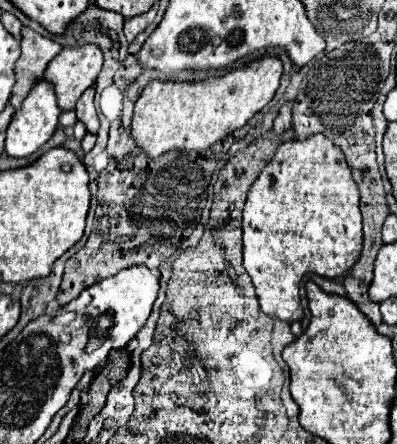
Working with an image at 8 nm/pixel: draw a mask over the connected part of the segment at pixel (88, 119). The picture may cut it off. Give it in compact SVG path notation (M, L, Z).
M92 86L92 90L86 90L86 94L80 98L80 102L76 106L76 116L86 126L86 130L90 134L96 134L98 132L100 120L98 120L96 108L94 108L94 86Z

